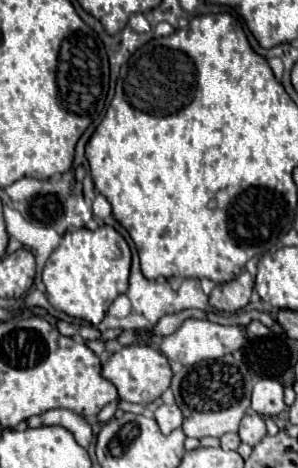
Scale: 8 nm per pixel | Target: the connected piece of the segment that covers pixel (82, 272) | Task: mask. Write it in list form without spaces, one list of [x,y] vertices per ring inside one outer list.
[[[102,225],[94,231],[84,227],[68,231],[62,237],[60,247],[48,257],[42,271],[42,281],[46,285],[48,301],[54,309],[70,317],[78,317],[90,321],[92,325],[98,325],[104,319],[112,301],[118,295],[126,293],[128,273],[130,273],[128,243],[112,227]]]

